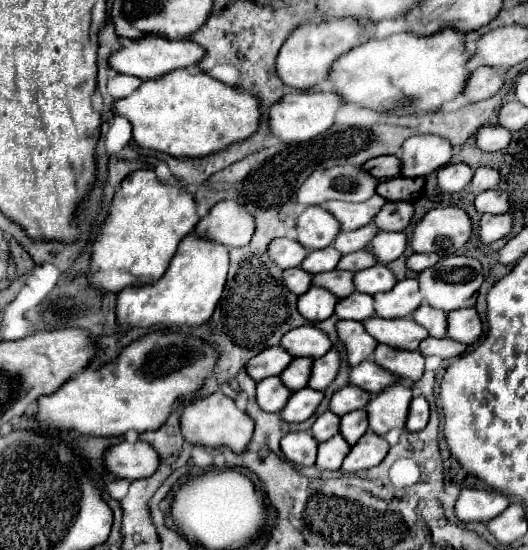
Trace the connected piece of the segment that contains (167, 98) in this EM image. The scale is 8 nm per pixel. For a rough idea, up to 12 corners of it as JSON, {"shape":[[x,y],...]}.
{"shape":[[206,72],[142,80],[112,112],[184,158],[246,140],[256,96]]}

